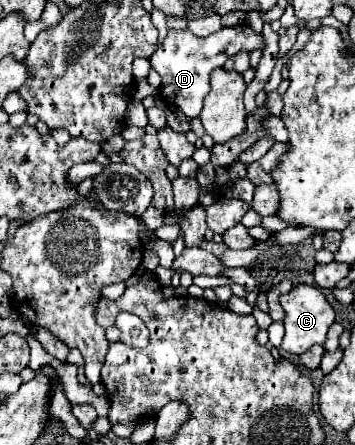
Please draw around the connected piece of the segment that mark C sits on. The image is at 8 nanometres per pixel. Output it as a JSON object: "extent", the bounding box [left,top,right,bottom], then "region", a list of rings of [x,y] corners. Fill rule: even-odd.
{"extent":[279,284,335,354],"region":[[[299,284],[295,286],[289,294],[279,296],[279,302],[285,310],[285,338],[281,348],[289,354],[303,354],[305,350],[309,350],[315,344],[323,344],[327,340],[327,330],[329,326],[335,322],[335,310],[329,306],[329,302],[325,300],[325,296],[321,294],[321,290],[307,286],[307,284]]]}

